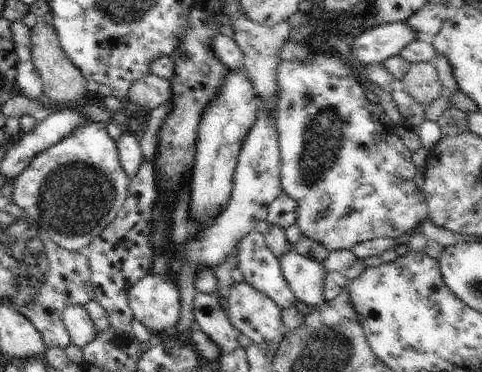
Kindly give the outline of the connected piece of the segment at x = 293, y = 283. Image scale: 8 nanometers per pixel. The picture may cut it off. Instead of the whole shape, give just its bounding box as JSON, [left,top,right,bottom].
[279,248,327,312]

